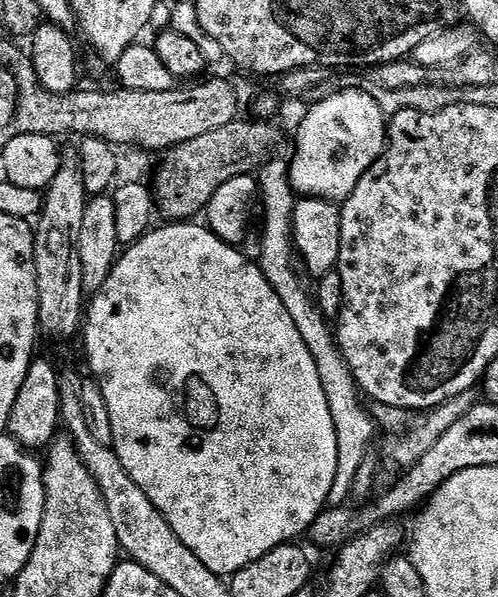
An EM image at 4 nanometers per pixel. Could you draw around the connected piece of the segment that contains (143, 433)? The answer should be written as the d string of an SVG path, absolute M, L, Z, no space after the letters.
M163 225L167 226L148 230L145 237L126 247L105 284L90 295L81 327L83 350L87 353L90 377L98 382L105 396L109 421L113 423L113 449L121 464L125 464L125 472L137 480L137 488L153 500L165 520L169 520L173 532L177 532L181 544L185 544L205 568L220 576L230 576L245 568L245 564L261 560L265 552L294 543L298 534L306 535L310 531L313 520L328 505L333 476L337 476L337 428L333 428L329 400L325 400L325 388L321 388L317 360L313 360L305 340L301 340L301 332L297 332L285 304L281 304L281 296L273 292L258 265L252 259L250 262L242 258L234 245L223 242L206 225Z

